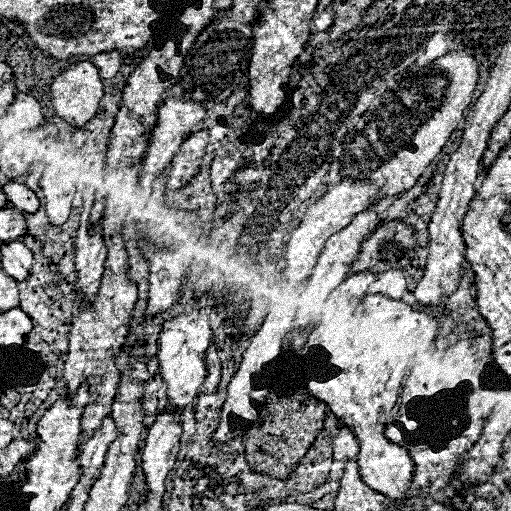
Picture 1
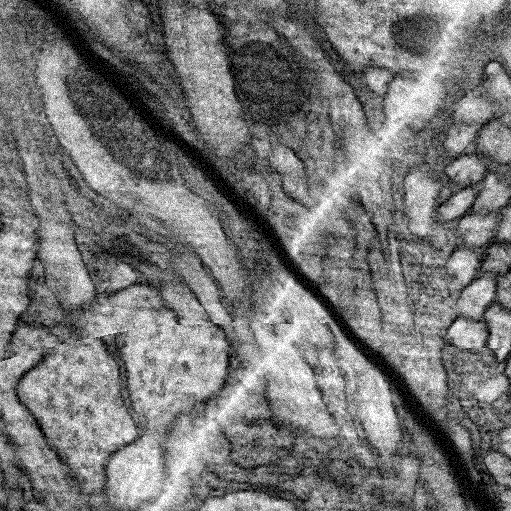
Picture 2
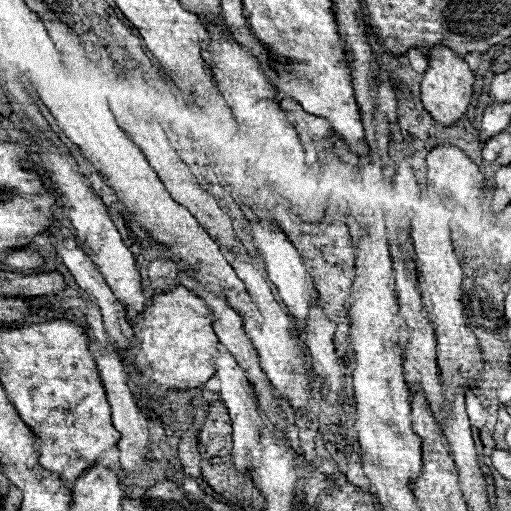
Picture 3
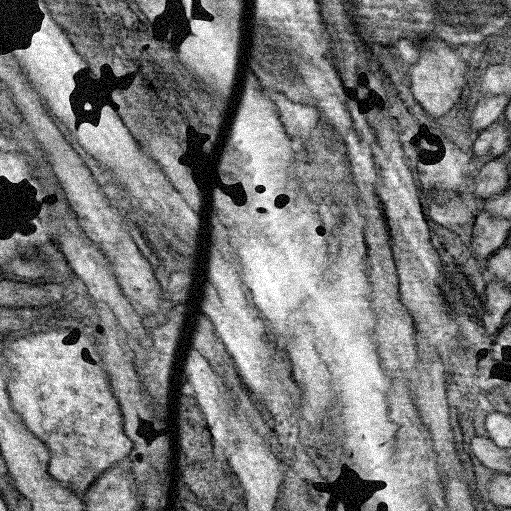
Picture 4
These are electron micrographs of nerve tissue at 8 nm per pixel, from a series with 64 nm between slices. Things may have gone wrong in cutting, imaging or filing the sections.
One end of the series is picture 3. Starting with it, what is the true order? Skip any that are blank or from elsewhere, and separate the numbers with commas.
3, 4, 2, 1

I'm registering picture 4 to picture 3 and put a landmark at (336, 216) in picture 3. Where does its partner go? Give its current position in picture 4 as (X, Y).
(307, 205)

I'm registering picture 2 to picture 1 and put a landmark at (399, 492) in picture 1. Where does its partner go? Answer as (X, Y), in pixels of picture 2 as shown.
(123, 497)

